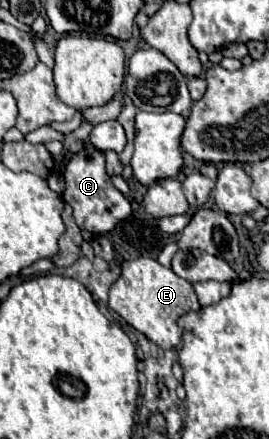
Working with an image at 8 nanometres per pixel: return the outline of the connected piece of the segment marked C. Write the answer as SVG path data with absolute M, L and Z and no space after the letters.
M87 145L69 159L63 177L65 177L63 199L73 207L75 223L81 229L87 229L91 233L107 233L119 221L131 215L131 203L113 187L109 175L105 173L105 159L101 151L93 149L91 145Z

